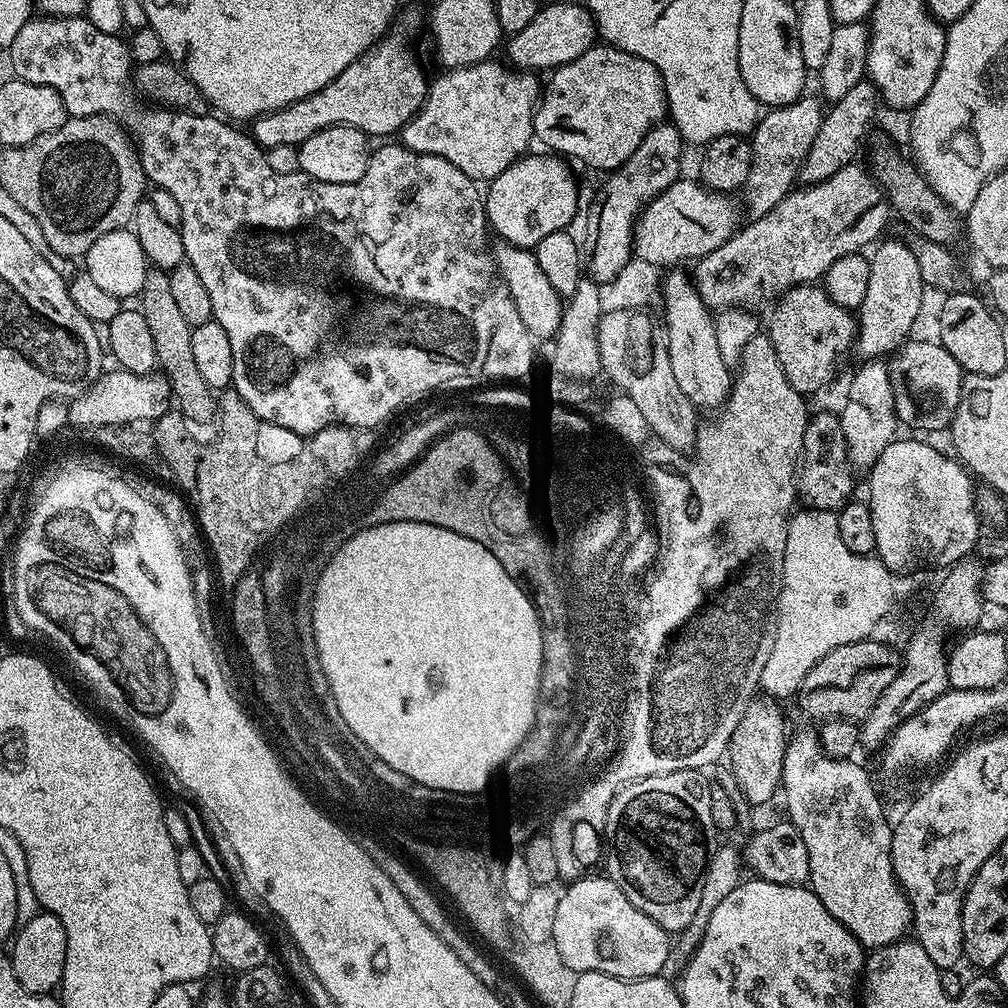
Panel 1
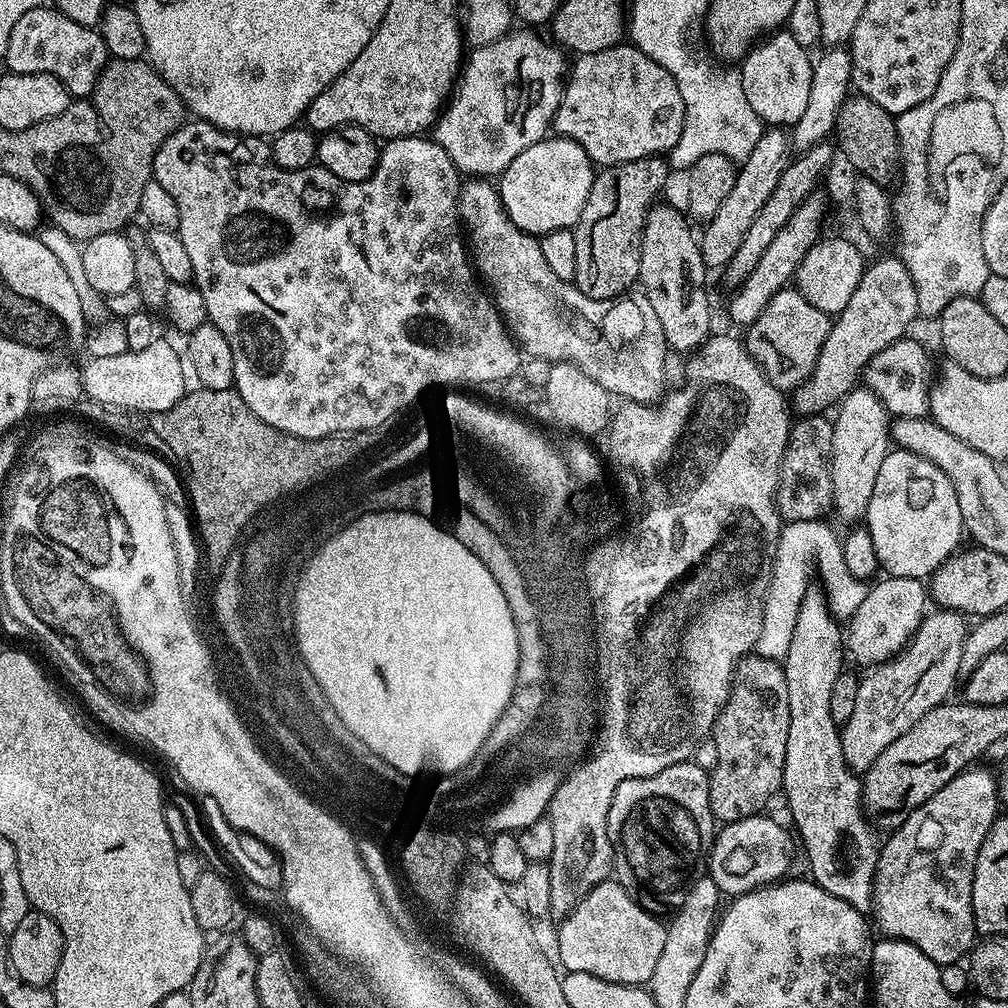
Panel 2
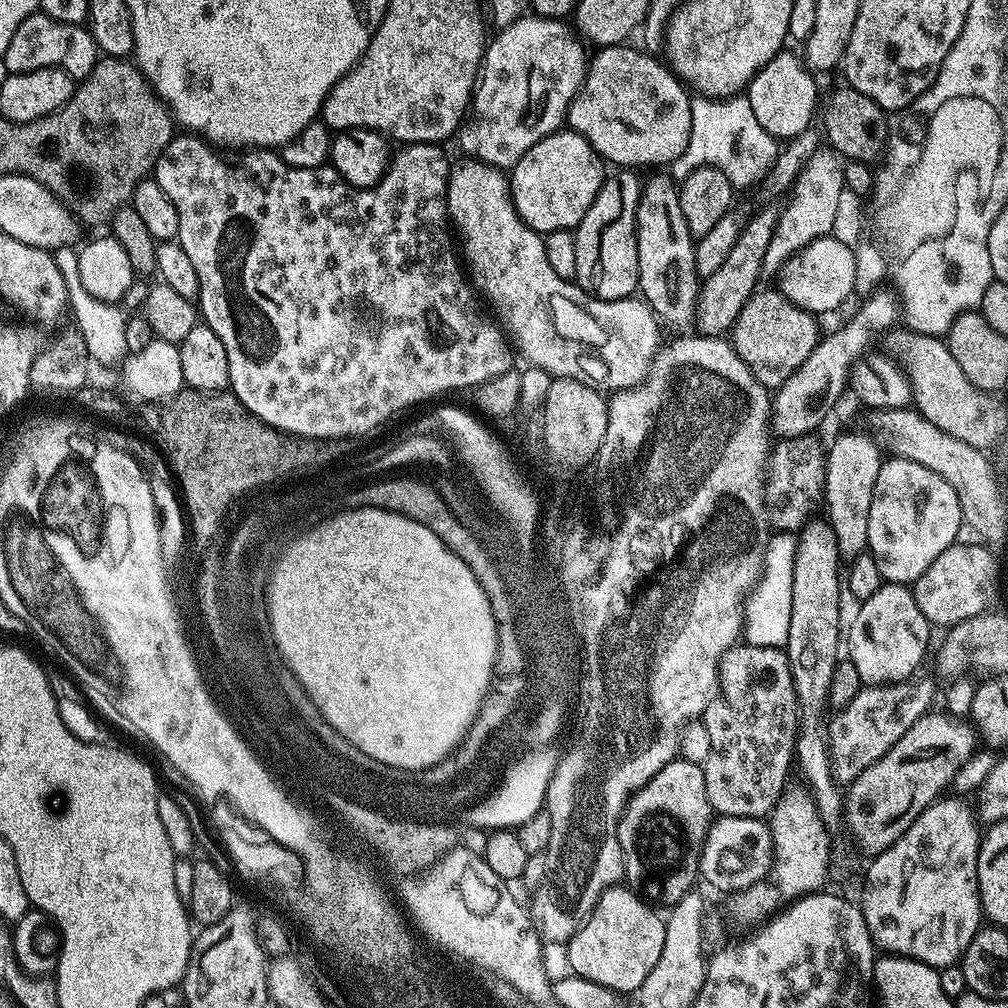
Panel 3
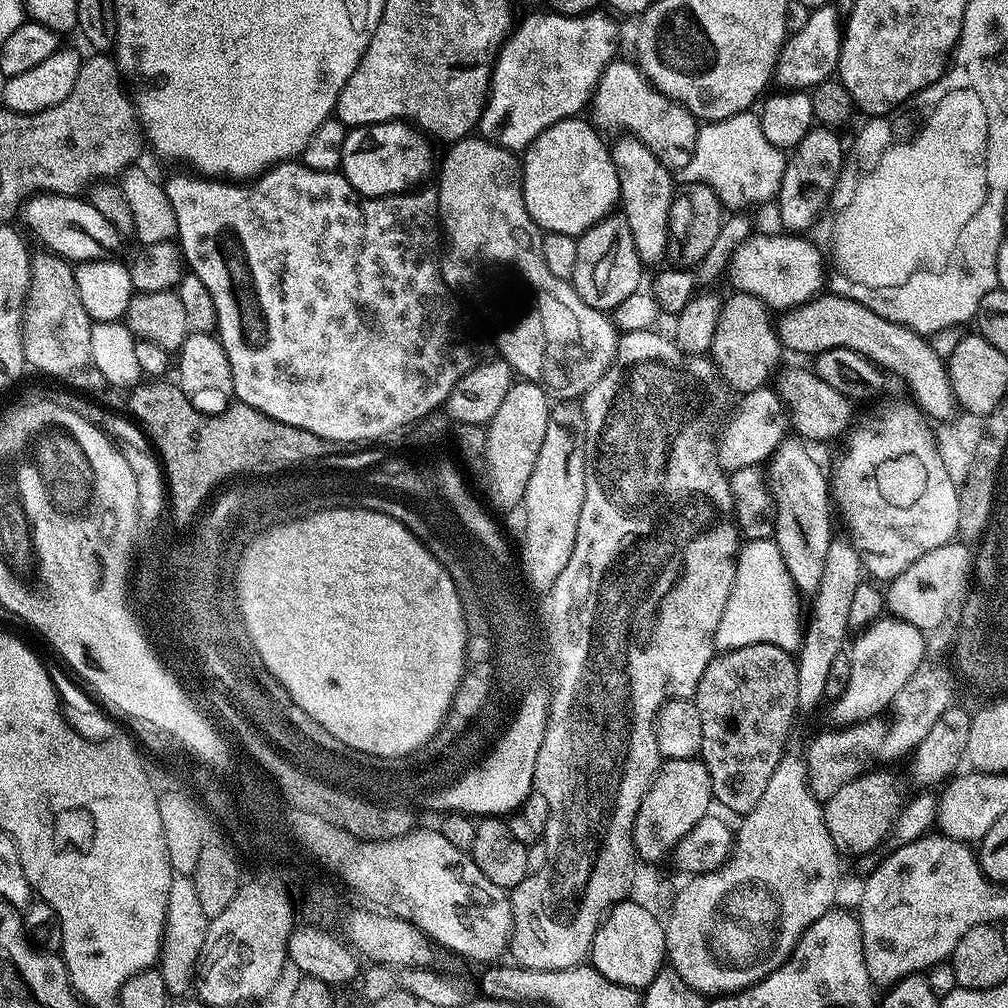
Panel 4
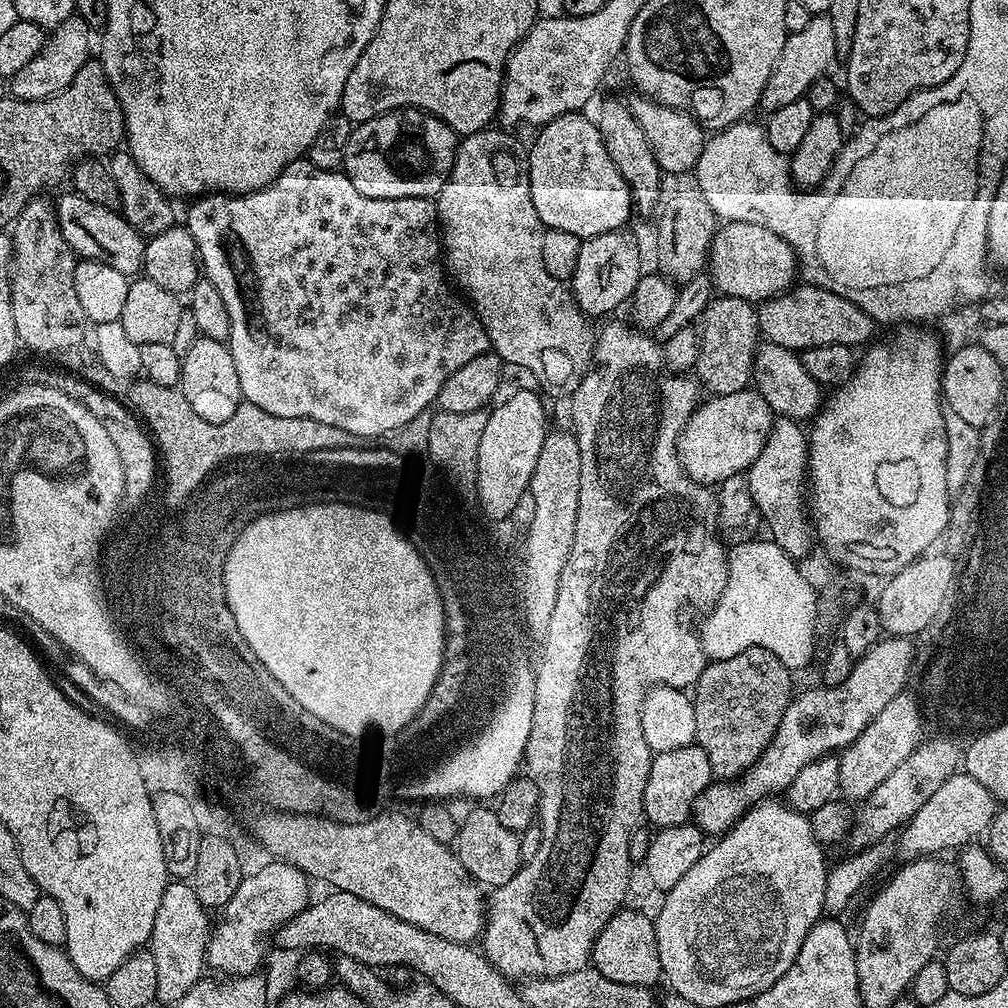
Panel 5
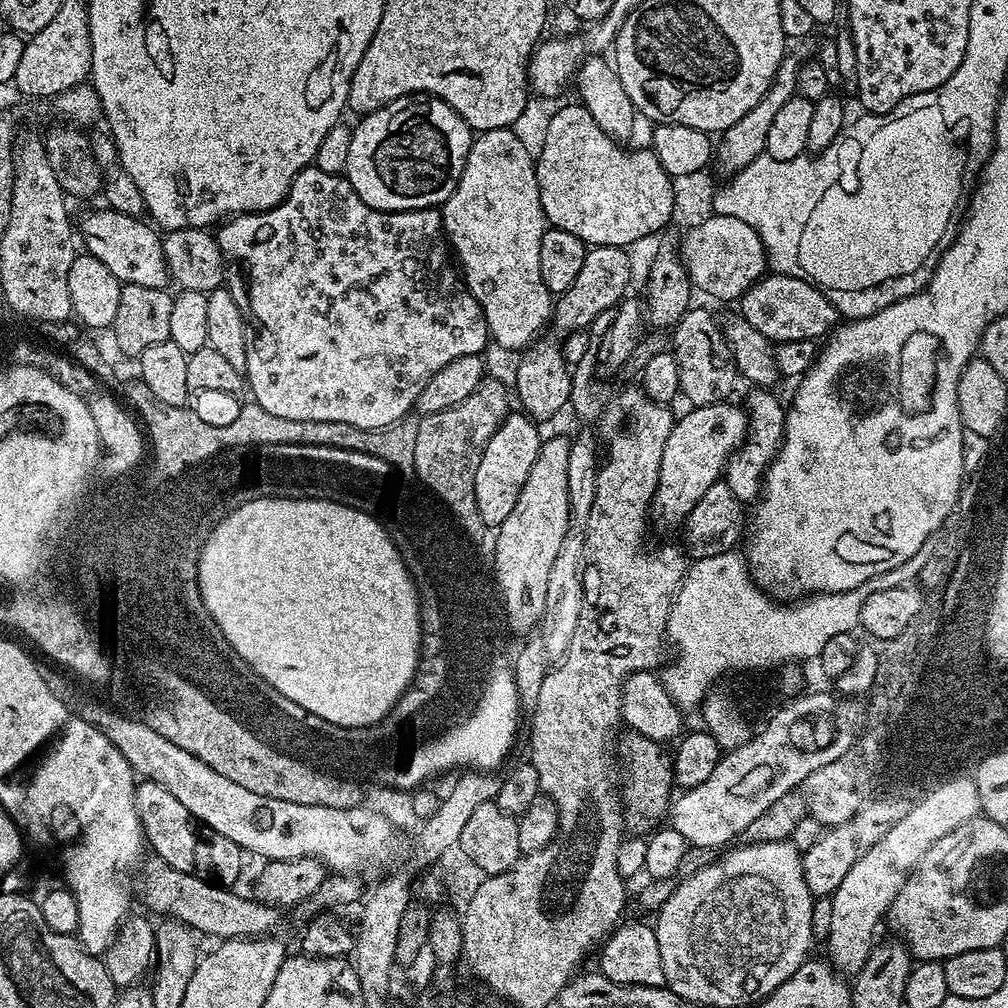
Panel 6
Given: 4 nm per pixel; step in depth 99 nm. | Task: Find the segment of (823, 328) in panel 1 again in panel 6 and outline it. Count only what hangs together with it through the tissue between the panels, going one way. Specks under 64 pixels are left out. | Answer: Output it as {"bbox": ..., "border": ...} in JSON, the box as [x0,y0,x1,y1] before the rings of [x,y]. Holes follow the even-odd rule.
{"bbox":[670,307,738,408],"border":[[[689,307],[682,319],[670,332],[670,348],[677,360],[677,374],[680,376],[679,395],[689,400],[692,408],[727,401],[736,388],[738,369],[732,358],[732,351],[724,337],[719,319],[715,320],[704,308]]]}

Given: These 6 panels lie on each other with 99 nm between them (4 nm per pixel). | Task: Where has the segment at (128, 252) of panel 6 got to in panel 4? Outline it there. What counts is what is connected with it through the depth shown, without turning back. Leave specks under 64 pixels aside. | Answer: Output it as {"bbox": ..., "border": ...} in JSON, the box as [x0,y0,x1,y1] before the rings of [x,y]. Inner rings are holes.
{"bbox":[22,194,122,262],"border":[[[32,194],[24,200],[22,213],[24,224],[41,240],[47,251],[61,256],[69,262],[105,259],[122,243],[122,237],[98,210],[94,210],[91,199],[80,196],[58,196],[55,194]]]}

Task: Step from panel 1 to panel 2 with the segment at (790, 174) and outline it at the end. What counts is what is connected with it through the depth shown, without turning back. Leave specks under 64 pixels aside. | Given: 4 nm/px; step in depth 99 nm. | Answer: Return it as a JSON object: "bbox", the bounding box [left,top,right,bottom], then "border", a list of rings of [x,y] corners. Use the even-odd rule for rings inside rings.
{"bbox":[699,127,790,270],"border":[[[769,127],[758,138],[758,146],[750,150],[750,158],[746,158],[738,168],[734,187],[730,195],[722,198],[722,206],[718,206],[718,214],[703,225],[704,233],[699,233],[702,262],[710,270],[723,270],[734,258],[738,246],[742,246],[742,238],[746,238],[746,230],[750,230],[750,222],[758,215],[758,210],[766,206],[766,198],[774,194],[774,186],[778,186],[778,178],[782,178],[782,170],[790,162],[790,136],[783,127]]]}

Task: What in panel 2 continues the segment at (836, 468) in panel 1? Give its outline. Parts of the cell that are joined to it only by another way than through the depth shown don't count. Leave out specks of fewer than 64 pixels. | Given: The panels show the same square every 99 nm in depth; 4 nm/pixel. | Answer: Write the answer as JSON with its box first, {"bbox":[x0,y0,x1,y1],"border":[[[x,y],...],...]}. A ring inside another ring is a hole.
{"bbox":[776,415,834,522],"border":[[[827,415],[800,416],[793,423],[792,436],[784,451],[780,467],[780,486],[776,491],[776,504],[785,521],[810,522],[824,520],[834,505],[832,481],[833,421]]]}

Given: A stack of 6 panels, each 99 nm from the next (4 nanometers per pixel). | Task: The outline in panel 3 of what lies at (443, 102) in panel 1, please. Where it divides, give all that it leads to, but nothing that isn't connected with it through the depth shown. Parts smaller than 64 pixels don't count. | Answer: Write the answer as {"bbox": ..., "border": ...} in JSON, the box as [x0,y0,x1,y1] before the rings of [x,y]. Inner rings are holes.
{"bbox":[462,14,590,170],"border":[[[525,14],[513,24],[505,24],[499,29],[500,33],[496,37],[487,41],[484,49],[484,62],[482,71],[478,77],[478,83],[474,89],[474,95],[470,105],[470,115],[467,117],[466,123],[462,128],[462,137],[464,136],[465,153],[471,154],[475,159],[494,164],[501,170],[511,169],[516,164],[522,154],[526,154],[526,150],[530,150],[530,146],[534,146],[534,142],[538,142],[542,138],[546,138],[551,132],[557,131],[565,123],[568,108],[572,105],[572,100],[580,93],[580,88],[584,85],[584,76],[588,72],[590,63],[589,53],[584,53],[586,44],[578,35],[575,27],[571,23],[562,20],[547,20],[535,14]]]}

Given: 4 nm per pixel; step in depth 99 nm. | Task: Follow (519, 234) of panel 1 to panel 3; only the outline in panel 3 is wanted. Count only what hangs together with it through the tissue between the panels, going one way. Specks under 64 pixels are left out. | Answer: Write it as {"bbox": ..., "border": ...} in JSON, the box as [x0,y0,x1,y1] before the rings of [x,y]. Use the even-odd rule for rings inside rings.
{"bbox":[510,130,606,232],"border":[[[571,130],[551,132],[546,138],[534,142],[534,146],[512,165],[510,183],[514,206],[535,232],[575,229],[604,184],[606,171],[603,167],[602,158],[582,134]]]}

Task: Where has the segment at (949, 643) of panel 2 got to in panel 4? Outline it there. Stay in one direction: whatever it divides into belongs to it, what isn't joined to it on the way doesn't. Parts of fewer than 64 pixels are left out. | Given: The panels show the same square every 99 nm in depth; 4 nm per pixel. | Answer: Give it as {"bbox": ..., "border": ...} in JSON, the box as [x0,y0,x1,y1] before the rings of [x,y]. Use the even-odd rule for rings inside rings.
{"bbox":[806,715,889,800],"border":[[[879,715],[872,716],[853,724],[835,726],[836,728],[830,729],[829,732],[820,732],[811,744],[809,742],[806,748],[808,784],[811,785],[817,800],[828,800],[838,790],[842,790],[846,782],[854,782],[854,778],[863,776],[873,767],[872,759],[879,752],[885,751],[889,725],[887,719],[884,720]]]}

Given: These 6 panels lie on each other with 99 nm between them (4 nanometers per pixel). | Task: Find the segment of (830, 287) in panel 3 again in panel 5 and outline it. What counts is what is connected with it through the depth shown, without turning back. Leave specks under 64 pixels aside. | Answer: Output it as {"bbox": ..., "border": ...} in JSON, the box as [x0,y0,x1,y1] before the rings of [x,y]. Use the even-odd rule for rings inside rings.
{"bbox":[706,222,798,302],"border":[[[734,222],[717,227],[716,235],[712,237],[712,248],[708,252],[706,271],[712,276],[713,286],[719,295],[763,302],[793,287],[795,280],[792,279],[798,276],[798,261],[796,252],[785,240],[778,238],[774,230],[766,230],[766,226],[750,222]]]}

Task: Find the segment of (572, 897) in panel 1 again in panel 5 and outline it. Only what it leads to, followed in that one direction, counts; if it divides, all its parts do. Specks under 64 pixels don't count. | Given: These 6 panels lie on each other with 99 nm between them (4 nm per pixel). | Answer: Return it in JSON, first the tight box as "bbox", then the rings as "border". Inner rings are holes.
{"bbox":[591,907,662,987],"border":[[[627,907],[617,910],[594,942],[591,963],[613,982],[642,987],[654,985],[662,976],[654,920]]]}

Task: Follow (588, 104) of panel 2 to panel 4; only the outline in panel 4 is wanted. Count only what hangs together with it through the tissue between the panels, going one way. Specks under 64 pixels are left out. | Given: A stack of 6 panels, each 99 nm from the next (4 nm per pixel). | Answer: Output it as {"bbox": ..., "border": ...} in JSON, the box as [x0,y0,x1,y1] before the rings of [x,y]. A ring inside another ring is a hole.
{"bbox":[590,58,698,170],"border":[[[617,58],[606,66],[590,101],[590,120],[601,133],[624,133],[642,142],[670,170],[690,162],[696,145],[698,121],[692,113],[666,94],[659,92],[631,59]]]}

